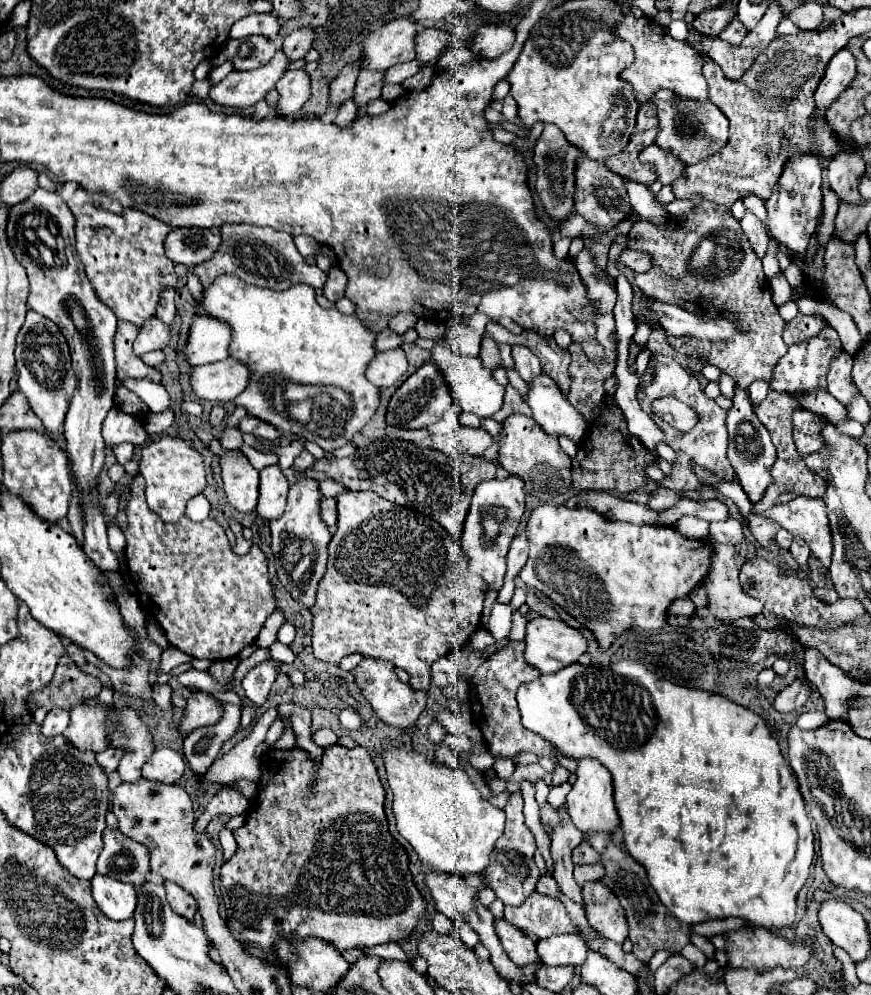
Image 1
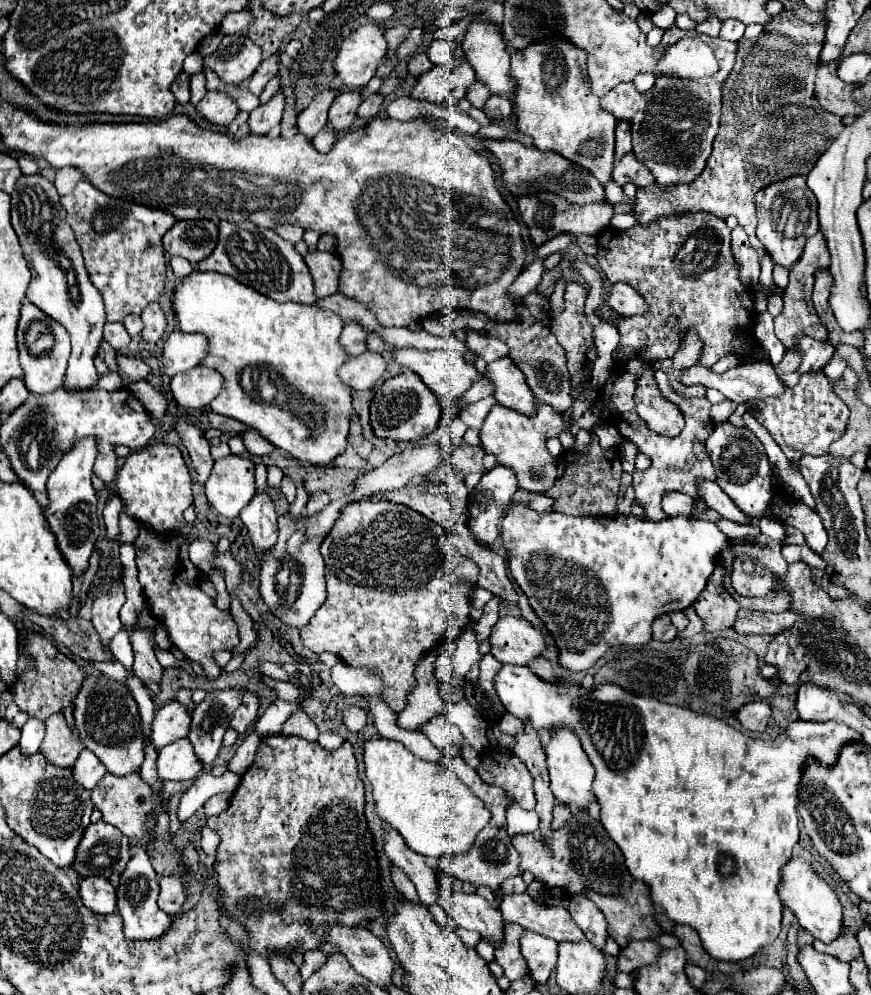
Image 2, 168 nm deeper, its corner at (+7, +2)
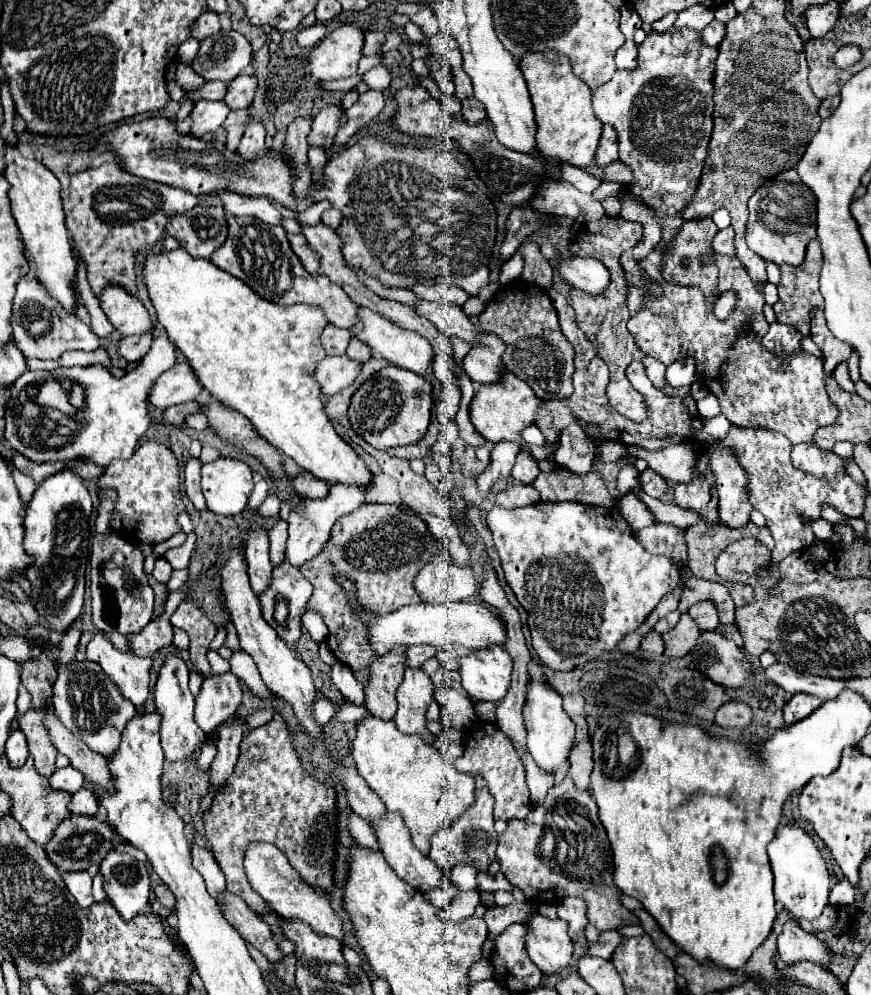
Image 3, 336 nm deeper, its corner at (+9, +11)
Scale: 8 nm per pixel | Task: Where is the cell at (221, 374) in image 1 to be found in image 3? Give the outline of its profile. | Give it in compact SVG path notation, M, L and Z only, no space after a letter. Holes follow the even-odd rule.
M178 363L164 371L150 393L150 403L154 403L158 409L168 409L178 403L194 401L202 393L202 385L188 363Z

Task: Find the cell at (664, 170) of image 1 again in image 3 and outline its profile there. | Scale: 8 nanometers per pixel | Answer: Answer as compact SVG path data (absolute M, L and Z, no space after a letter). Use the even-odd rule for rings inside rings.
M614 161L614 163L606 165L606 169L598 169L598 165L588 165L586 171L600 177L602 181L618 181L622 185L626 185L626 181L632 179L630 169L626 169L626 165L622 165L622 161Z

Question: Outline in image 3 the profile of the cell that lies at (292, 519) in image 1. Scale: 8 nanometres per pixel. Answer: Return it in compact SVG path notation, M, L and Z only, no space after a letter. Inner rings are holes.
M284 559L278 567L272 569L270 589L258 595L260 605L262 605L262 617L276 629L276 633L286 641L290 649L294 649L296 641L300 639L300 629L302 629L300 617L306 609L306 603L312 591L314 587L310 585L310 581L306 581L306 577L302 577L300 567L290 565L290 561ZM278 599L284 599L288 605L286 625L280 625L274 619L274 607Z

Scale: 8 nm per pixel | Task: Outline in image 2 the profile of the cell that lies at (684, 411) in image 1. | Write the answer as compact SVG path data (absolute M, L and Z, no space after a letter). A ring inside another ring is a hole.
M678 214L676 218L660 218L660 244L656 242L656 222L652 226L632 226L627 230L602 230L598 236L598 264L606 278L610 282L626 282L638 294L644 296L648 314L642 314L638 318L614 318L614 326L620 332L620 342L618 342L618 352L620 360L628 362L630 358L638 358L642 362L642 374L636 382L636 414L640 420L646 422L646 426L662 436L678 436L680 430L684 428L684 418L680 409L671 402L668 402L660 390L656 390L656 383L653 378L654 366L660 360L672 358L676 350L680 348L680 330L694 326L704 342L702 358L698 364L702 366L712 366L726 354L738 354L748 362L756 360L766 360L756 354L750 354L752 350L758 350L760 346L754 346L754 338L746 338L744 342L736 342L736 326L752 326L752 290L744 286L738 280L736 274L736 262L732 258L732 252L728 248L730 242L730 230L724 220L712 218L712 214Z

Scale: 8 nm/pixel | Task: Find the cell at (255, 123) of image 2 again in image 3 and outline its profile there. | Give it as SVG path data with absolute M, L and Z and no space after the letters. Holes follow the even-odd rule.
M254 119L254 123L250 123L242 135L242 141L238 145L238 153L244 159L254 159L258 155L258 151L262 151L262 147L264 147L264 137L266 137L264 123Z

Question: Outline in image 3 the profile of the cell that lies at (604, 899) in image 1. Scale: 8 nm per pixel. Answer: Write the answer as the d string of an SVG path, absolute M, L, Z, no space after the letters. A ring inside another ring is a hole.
M566 897L558 903L558 917L568 921L570 925L570 937L576 943L576 957L584 955L584 947L588 945L584 937L584 929L588 925L586 917L586 903L578 897Z

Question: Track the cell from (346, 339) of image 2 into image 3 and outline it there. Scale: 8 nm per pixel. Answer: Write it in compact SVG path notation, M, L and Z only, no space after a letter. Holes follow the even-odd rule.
M328 325L322 331L322 347L326 349L328 355L344 355L348 349L348 343L352 339L352 331L350 329L338 329L334 325Z

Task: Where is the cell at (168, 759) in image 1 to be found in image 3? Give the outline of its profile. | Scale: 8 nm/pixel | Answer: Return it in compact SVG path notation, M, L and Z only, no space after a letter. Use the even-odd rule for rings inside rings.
M168 657L166 663L162 665L154 689L154 701L156 701L156 711L164 717L162 727L160 727L160 737L162 737L162 749L166 753L166 761L188 761L194 757L194 753L200 749L200 745L206 739L206 733L196 725L194 721L194 695L190 693L188 687L188 667L182 659L178 657Z

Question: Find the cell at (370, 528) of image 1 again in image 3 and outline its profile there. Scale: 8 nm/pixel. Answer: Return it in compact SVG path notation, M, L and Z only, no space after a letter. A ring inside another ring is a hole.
M364 503L352 513L340 517L322 553L302 565L304 577L314 585L314 593L306 607L322 615L330 633L326 637L326 645L336 655L336 659L346 663L352 671L370 669L370 681L366 681L364 691L366 707L376 717L390 719L396 713L396 689L402 683L406 671L406 645L398 645L398 649L386 653L386 657L374 657L370 641L366 641L366 625L358 621L354 607L350 605L350 597L342 593L342 585L338 585L334 577L350 577L356 587L356 607L370 609L370 613L380 617L382 613L392 613L394 609L406 605L424 603L414 589L414 577L422 565L434 561L434 553L438 553L436 537L414 509L392 503Z

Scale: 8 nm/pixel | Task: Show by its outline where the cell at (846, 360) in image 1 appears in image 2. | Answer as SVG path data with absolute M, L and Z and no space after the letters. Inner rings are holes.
M796 338L796 344L792 346L792 350L800 352L800 366L798 366L798 374L810 372L810 370L820 370L834 354L834 346L830 342L818 342L812 338Z

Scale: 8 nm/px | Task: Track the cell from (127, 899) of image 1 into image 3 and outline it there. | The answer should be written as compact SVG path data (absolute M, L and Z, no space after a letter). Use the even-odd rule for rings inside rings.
M78 871L78 873L66 873L64 875L64 883L68 887L68 891L76 897L78 905L82 909L90 907L94 903L92 897L92 875L88 871Z

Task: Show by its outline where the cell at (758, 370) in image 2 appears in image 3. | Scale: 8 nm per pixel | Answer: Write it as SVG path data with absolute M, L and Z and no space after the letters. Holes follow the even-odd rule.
M694 357L688 359L678 359L666 369L666 379L672 387L682 387L682 385L692 385L692 375L696 371Z

